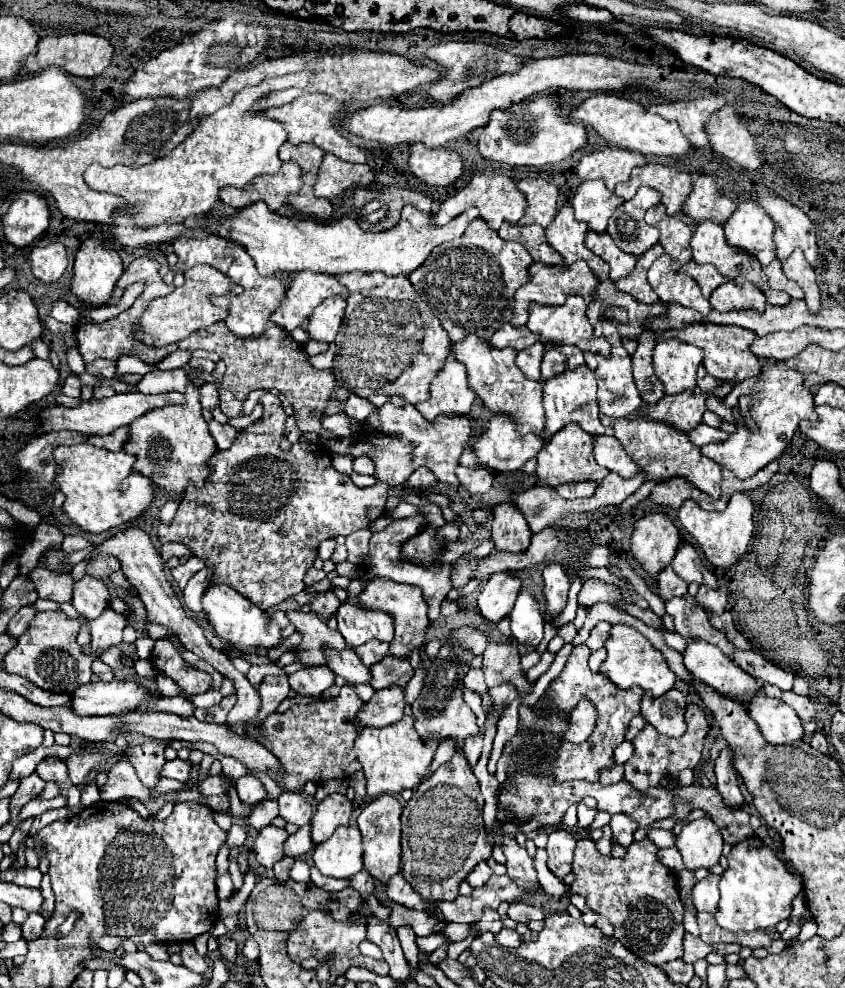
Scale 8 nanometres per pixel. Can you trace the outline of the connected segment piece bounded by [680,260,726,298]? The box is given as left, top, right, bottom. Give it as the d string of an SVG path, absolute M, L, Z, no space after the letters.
M690 260L688 264L684 264L684 266L680 268L680 272L692 276L692 278L700 284L704 298L710 298L712 290L726 282L726 278L724 278L714 266L710 266L710 264L696 264L694 260Z

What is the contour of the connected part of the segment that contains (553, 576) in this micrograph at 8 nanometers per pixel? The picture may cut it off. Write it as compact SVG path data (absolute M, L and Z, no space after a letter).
M548 564L542 572L544 576L544 598L546 598L546 614L556 616L566 606L568 600L568 576L560 564Z

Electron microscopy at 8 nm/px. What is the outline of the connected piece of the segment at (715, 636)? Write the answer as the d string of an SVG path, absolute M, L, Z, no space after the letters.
M692 596L664 600L664 606L666 606L666 614L670 614L674 618L676 632L682 638L704 638L706 642L712 642L726 656L732 658L734 644L726 638L726 634L722 630L718 630L710 624L704 608Z

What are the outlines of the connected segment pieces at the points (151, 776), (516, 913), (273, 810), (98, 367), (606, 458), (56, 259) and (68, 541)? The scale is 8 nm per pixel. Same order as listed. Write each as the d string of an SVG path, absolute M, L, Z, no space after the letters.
M144 742L140 746L128 748L126 754L132 758L132 764L142 784L148 788L156 788L160 782L160 770L166 764L164 746L160 746L158 742Z
M514 902L510 908L508 908L508 916L514 920L514 922L524 922L528 924L530 920L544 920L544 914L540 908L536 906L530 906L526 902Z
M264 798L262 802L258 802L248 818L248 822L260 830L262 826L268 826L274 818L278 816L278 802L276 800L270 800L270 798Z
M100 360L100 362L92 362L92 364L86 364L86 370L88 374L94 374L94 376L104 376L104 378L114 378L116 376L116 360Z
M596 436L594 458L600 466L622 478L632 478L638 474L638 464L624 452L624 446L614 436Z
M52 242L48 246L36 246L30 254L32 260L32 272L42 282L56 282L68 264L66 248L60 242Z
M66 536L62 542L62 550L64 552L74 552L74 550L84 550L92 546L92 542L88 542L84 536Z

